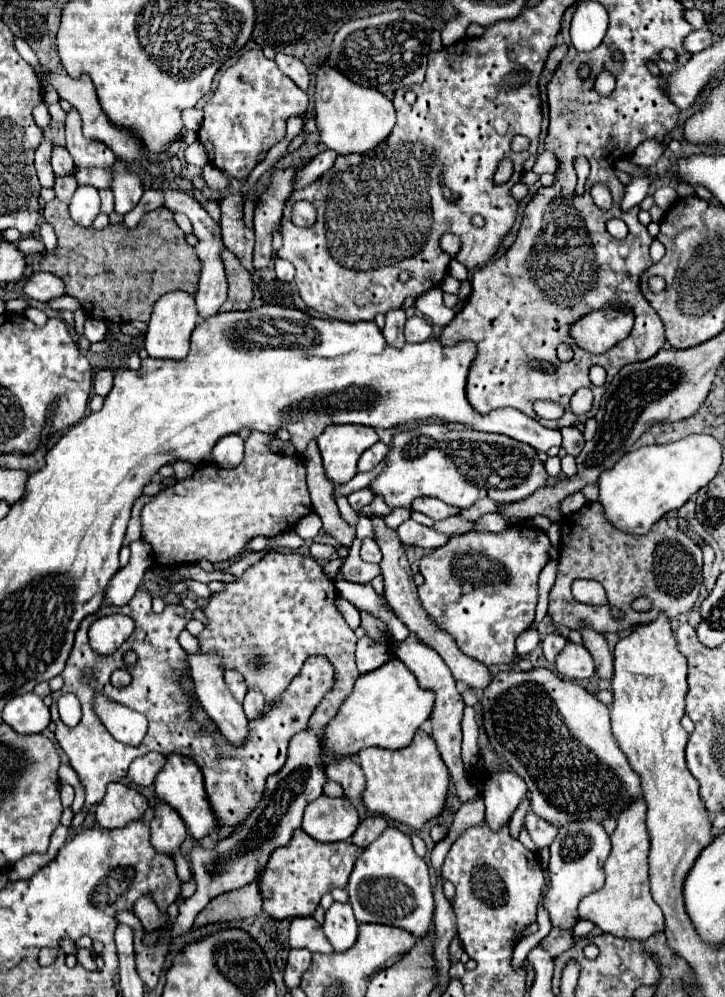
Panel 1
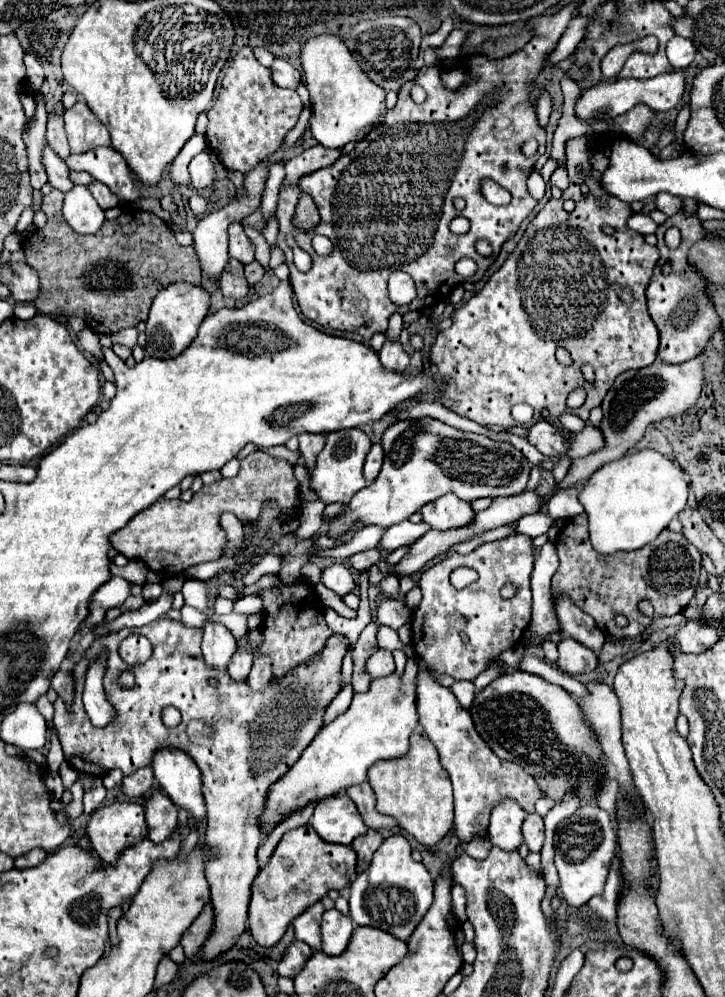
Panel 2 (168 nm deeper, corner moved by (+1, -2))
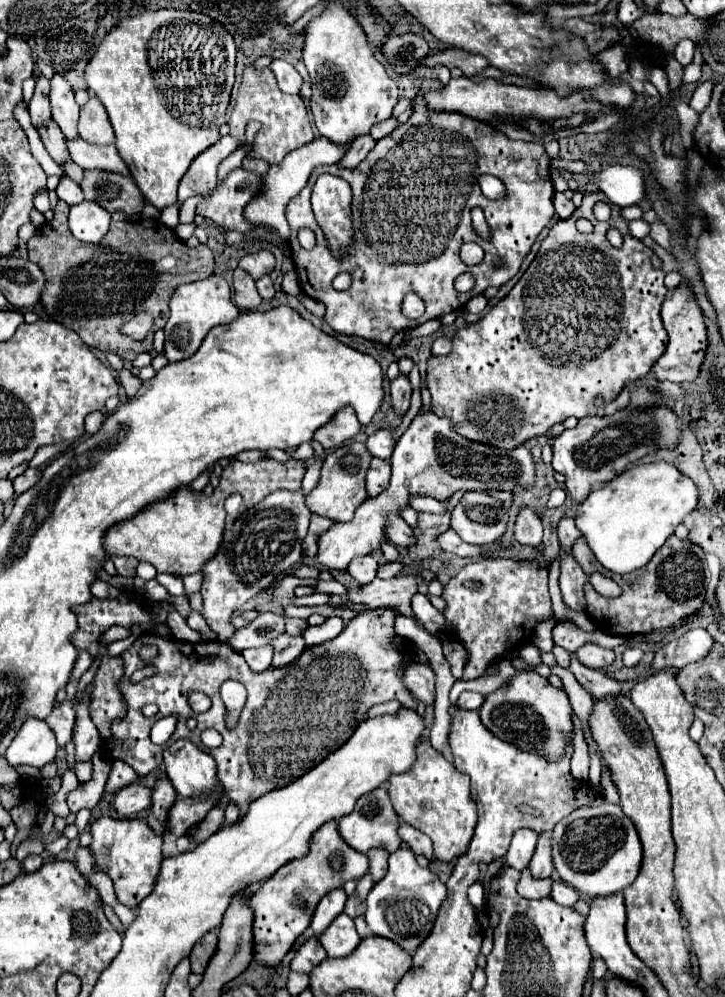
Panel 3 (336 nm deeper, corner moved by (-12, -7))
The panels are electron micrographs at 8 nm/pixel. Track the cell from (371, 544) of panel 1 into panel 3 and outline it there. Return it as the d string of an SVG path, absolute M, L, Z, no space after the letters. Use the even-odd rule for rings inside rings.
M365 555L365 557L357 557L349 563L347 567L347 573L359 583L359 585L367 585L375 579L377 575L377 561L371 557L371 555Z

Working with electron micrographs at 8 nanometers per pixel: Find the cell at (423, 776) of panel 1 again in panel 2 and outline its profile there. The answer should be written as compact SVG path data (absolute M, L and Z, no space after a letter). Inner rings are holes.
M412 734L408 754L394 760L378 760L368 770L368 782L376 794L376 810L396 818L400 828L414 836L420 844L432 846L452 828L452 784L448 772L438 762L434 744L428 738Z

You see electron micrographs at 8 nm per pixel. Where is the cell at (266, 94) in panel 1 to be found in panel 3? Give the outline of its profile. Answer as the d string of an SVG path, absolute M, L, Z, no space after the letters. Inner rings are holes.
M253 65L245 67L243 83L241 83L239 95L237 95L237 105L229 119L231 135L237 137L239 141L245 141L245 125L251 119L261 123L261 131L255 137L255 145L253 145L249 157L263 159L269 165L281 163L287 153L313 141L313 127L311 127L311 119L309 119L303 99L299 95L281 93L271 69L267 69L267 67L261 71L257 71Z

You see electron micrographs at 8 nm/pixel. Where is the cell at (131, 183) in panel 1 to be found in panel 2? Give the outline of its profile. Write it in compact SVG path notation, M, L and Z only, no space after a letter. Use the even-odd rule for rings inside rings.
M94 148L90 152L70 154L64 162L74 172L84 170L92 174L98 182L106 184L120 198L120 202L132 204L140 198L138 180L134 178L126 160L114 148Z

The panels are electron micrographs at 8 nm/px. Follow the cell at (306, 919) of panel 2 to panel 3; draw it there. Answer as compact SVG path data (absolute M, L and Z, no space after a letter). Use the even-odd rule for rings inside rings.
M335 889L335 891L329 891L317 905L315 909L315 915L313 915L313 921L311 921L311 929L315 931L315 935L323 933L323 929L329 927L329 923L339 915L343 913L343 907L345 907L345 901L347 901L347 895L343 889Z

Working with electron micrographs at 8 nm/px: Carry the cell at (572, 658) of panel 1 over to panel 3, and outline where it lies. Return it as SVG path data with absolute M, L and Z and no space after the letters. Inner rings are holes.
M585 643L577 651L577 657L583 665L587 665L591 669L603 669L615 661L615 653L611 649L603 649L603 647L593 645L593 643Z

